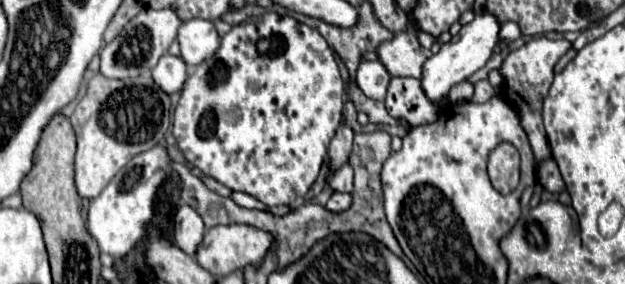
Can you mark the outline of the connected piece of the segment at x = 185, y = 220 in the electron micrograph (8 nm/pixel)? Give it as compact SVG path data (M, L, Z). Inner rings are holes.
M188 204L179 206L174 217L175 243L186 254L194 254L202 236L204 236L204 222L196 214L196 210L192 210Z

